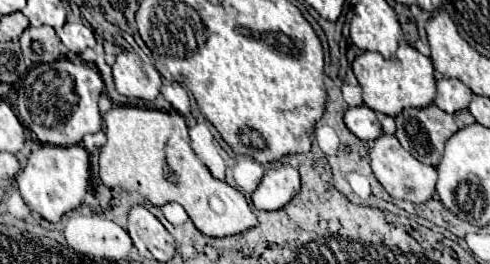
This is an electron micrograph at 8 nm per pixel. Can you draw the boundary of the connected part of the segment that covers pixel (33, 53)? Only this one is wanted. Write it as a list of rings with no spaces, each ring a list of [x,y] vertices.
[[[27,27],[21,35],[21,51],[27,65],[53,63],[61,57],[61,41],[55,35],[53,27]]]

